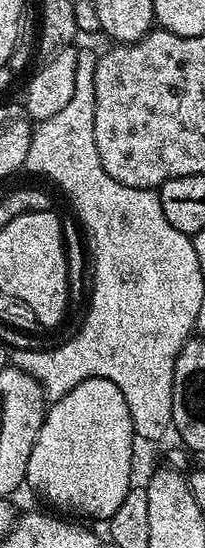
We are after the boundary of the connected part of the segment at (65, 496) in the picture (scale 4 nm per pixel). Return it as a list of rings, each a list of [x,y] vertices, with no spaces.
[[[86,379],[77,385],[77,389],[69,389],[65,397],[54,400],[46,408],[41,433],[37,433],[33,453],[29,453],[26,486],[31,486],[45,502],[52,503],[56,512],[83,521],[109,521],[113,513],[117,513],[121,501],[125,501],[131,492],[131,462],[135,459],[135,443],[137,436],[133,429],[133,417],[129,417],[129,405],[125,405],[125,393],[121,393],[121,389],[117,389],[117,385],[108,379]]]

